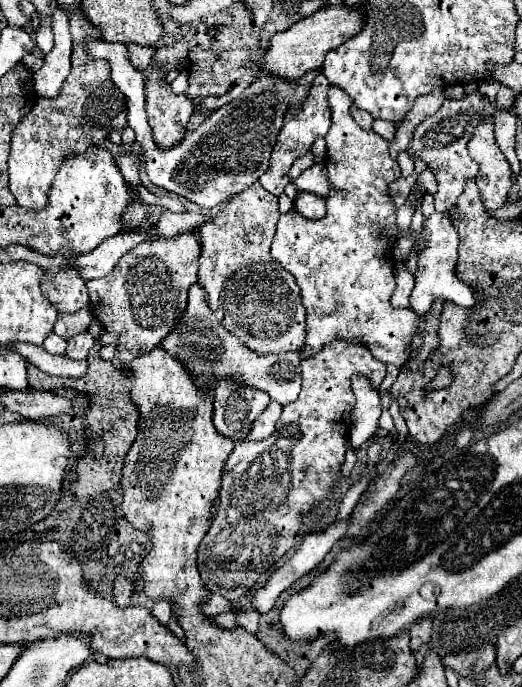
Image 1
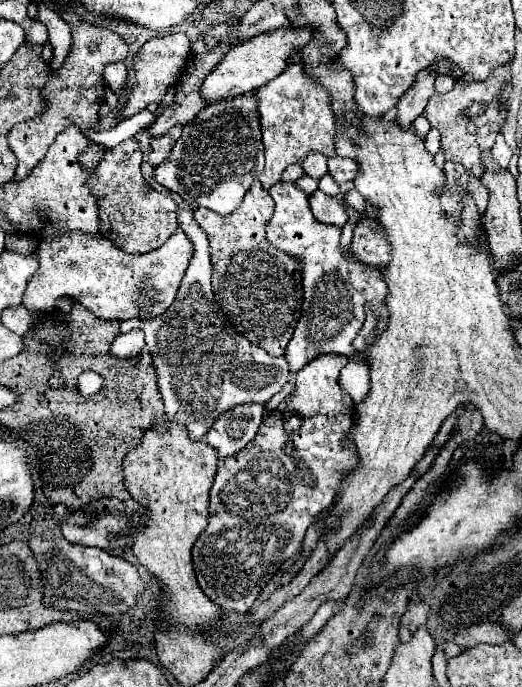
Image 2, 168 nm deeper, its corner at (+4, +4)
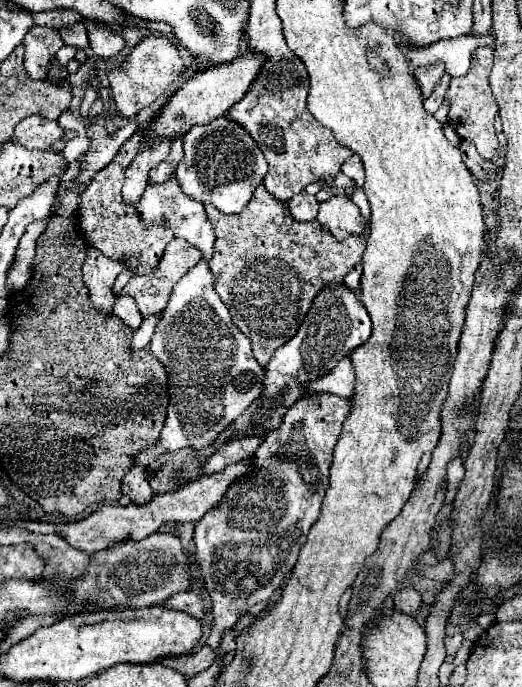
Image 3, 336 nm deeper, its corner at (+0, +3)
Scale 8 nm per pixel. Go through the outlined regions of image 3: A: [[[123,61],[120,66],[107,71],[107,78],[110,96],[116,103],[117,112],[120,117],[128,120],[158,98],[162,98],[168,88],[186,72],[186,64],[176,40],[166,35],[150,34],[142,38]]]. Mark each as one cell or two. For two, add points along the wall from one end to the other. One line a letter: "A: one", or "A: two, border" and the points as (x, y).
A: one

